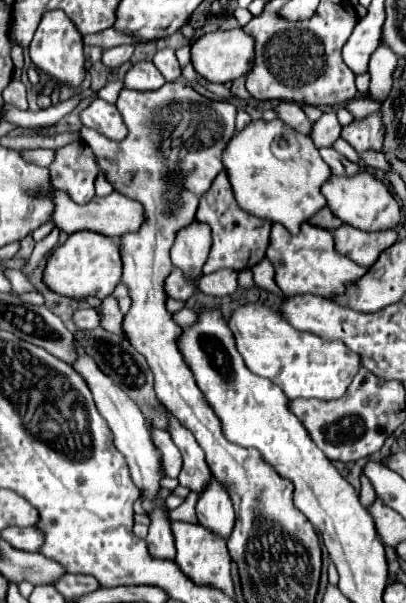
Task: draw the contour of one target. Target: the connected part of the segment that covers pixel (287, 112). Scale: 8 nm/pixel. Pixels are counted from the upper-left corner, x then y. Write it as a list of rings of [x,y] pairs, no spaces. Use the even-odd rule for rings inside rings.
[[[281,102],[273,108],[277,112],[277,116],[291,128],[295,128],[297,132],[305,134],[305,136],[311,136],[311,128],[313,128],[313,122],[305,116],[303,108],[299,104],[287,104],[287,102]]]

